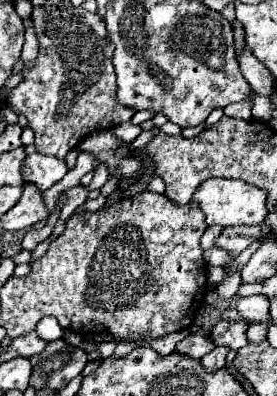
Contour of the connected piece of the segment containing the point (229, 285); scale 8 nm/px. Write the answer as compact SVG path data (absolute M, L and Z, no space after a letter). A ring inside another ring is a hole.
M241 268L233 270L233 272L229 274L229 278L227 278L227 280L225 280L221 286L217 286L217 292L219 292L219 296L221 296L223 300L233 298L233 296L237 294L239 284L241 284Z

